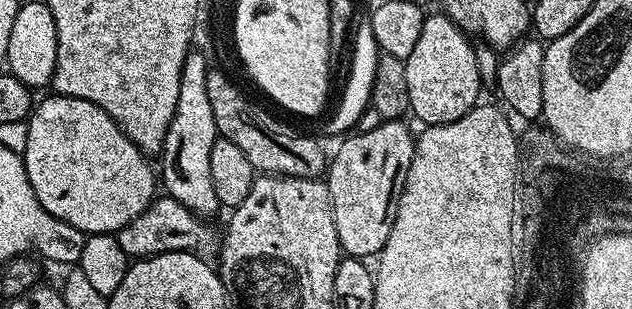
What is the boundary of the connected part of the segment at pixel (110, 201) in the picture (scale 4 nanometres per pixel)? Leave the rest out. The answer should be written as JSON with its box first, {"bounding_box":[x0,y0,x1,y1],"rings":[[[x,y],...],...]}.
{"bounding_box":[21,93,157,234],"rings":[[[52,93],[51,98],[47,98],[44,102],[36,101],[34,103],[31,117],[27,119],[27,131],[29,132],[29,144],[25,144],[25,152],[21,155],[25,164],[25,172],[29,176],[29,184],[33,184],[33,192],[37,196],[37,200],[43,205],[43,211],[46,214],[52,214],[57,220],[61,220],[65,224],[69,224],[73,228],[77,228],[82,234],[115,234],[119,230],[125,228],[131,221],[141,216],[146,209],[149,209],[152,202],[157,197],[157,170],[150,166],[148,155],[139,149],[137,144],[133,144],[133,140],[129,140],[129,136],[125,136],[125,132],[121,132],[121,128],[113,120],[113,116],[109,116],[109,112],[105,112],[97,104],[93,104],[89,100],[81,100],[80,98],[70,98],[64,94]]]}

